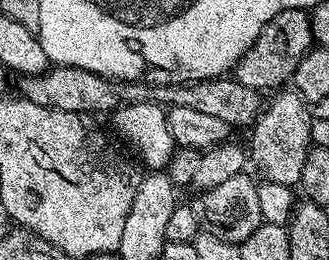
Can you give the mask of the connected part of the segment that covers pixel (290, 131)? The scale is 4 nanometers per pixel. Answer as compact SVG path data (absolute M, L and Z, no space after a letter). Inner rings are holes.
M280 90L275 93L266 107L250 128L252 148L250 144L250 164L260 171L259 179L270 183L282 183L289 186L299 185L302 170L306 164L307 154L313 147L310 126L312 125L312 109L308 101L301 98L295 90Z

